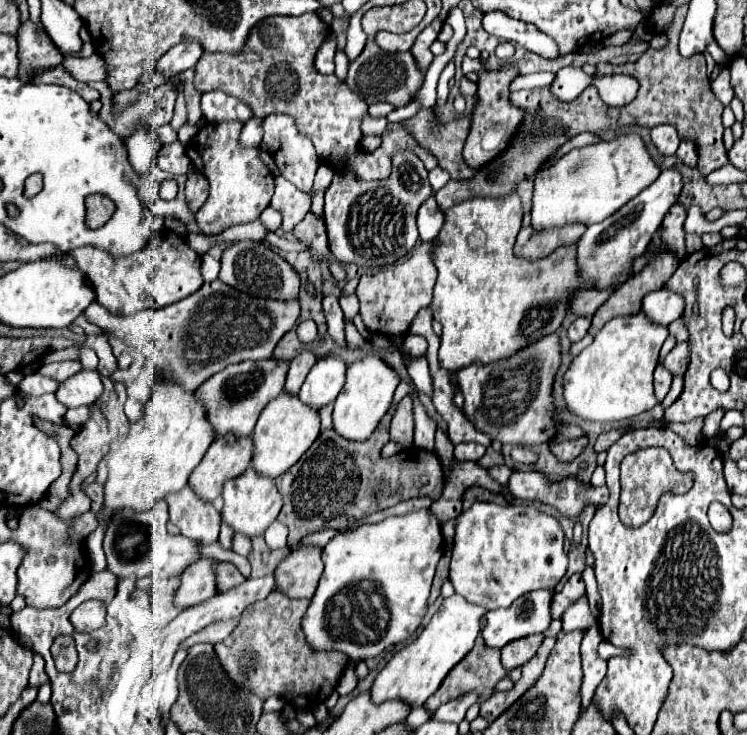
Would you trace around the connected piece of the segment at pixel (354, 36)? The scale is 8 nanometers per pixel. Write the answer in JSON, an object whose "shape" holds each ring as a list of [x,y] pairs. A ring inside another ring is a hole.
{"shape":[[[365,8],[355,12],[355,16],[351,16],[351,26],[349,26],[349,32],[347,32],[347,48],[345,48],[349,60],[355,60],[361,54],[361,50],[365,46],[365,40],[367,40],[365,32],[361,28],[361,14],[363,14],[363,10]]]}

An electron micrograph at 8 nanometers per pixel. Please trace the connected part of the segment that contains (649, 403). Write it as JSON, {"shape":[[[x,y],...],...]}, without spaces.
{"shape":[[[643,312],[609,320],[565,374],[565,400],[573,414],[597,422],[621,422],[655,408],[653,370],[659,350],[669,336],[667,326],[647,320]]]}

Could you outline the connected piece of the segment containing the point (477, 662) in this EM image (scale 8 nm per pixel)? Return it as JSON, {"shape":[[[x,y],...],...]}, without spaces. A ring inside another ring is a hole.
{"shape":[[[479,636],[473,652],[469,652],[447,674],[435,696],[431,696],[431,700],[425,702],[425,708],[429,716],[433,716],[441,704],[453,700],[455,696],[461,696],[463,692],[479,692],[483,700],[493,694],[495,684],[505,676],[507,674],[501,666],[501,652],[495,652],[495,648],[487,648]]]}

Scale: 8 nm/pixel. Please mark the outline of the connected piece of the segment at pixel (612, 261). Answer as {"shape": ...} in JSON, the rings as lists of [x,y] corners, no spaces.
{"shape":[[[675,168],[663,170],[659,178],[649,188],[645,188],[637,198],[627,202],[627,206],[623,206],[621,210],[617,210],[613,216],[605,218],[603,222],[589,226],[577,242],[577,248],[579,248],[577,260],[579,260],[581,274],[587,278],[595,278],[597,280],[595,288],[601,290],[601,288],[607,288],[621,274],[629,272],[633,258],[645,252],[649,240],[661,226],[665,214],[669,212],[673,204],[677,204],[681,188],[683,188],[681,172]]]}

